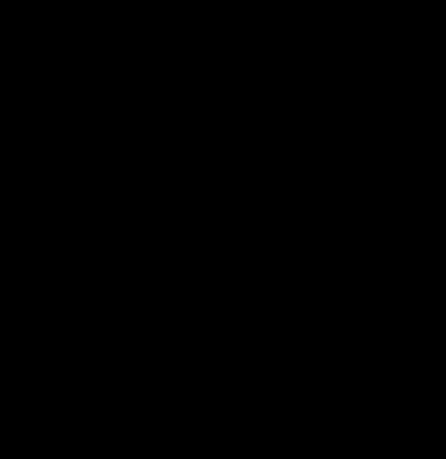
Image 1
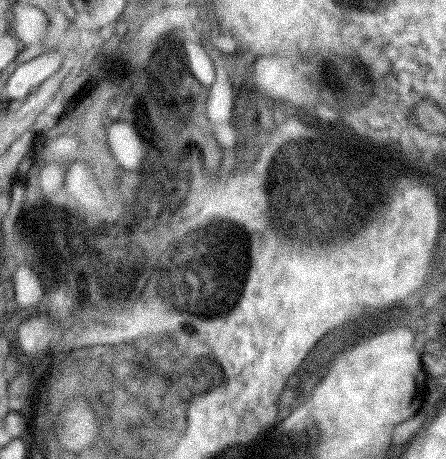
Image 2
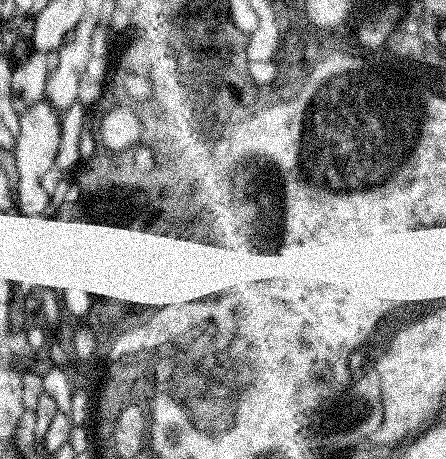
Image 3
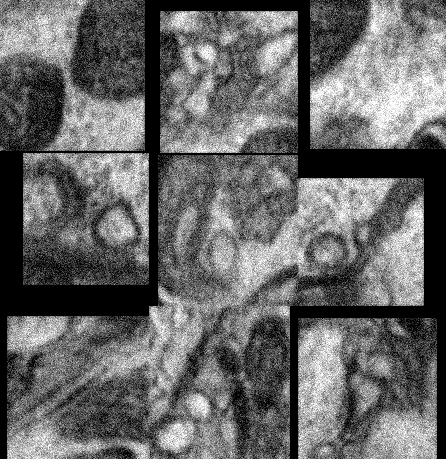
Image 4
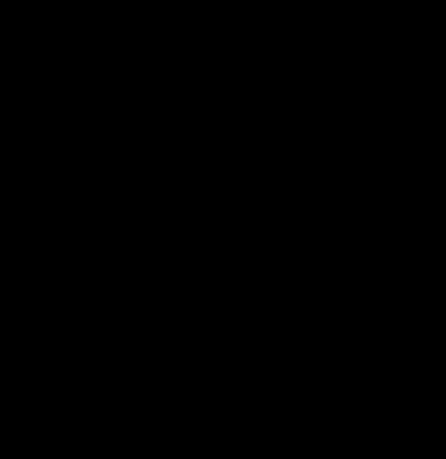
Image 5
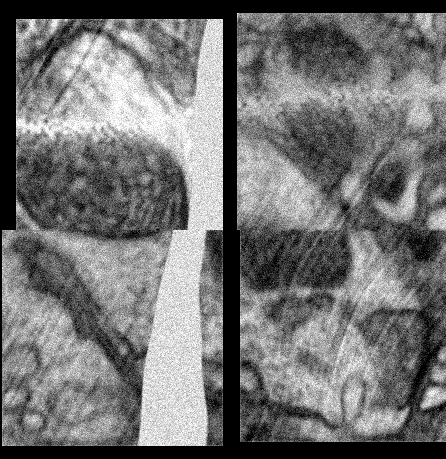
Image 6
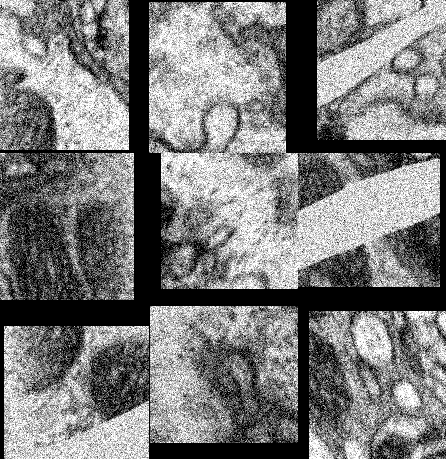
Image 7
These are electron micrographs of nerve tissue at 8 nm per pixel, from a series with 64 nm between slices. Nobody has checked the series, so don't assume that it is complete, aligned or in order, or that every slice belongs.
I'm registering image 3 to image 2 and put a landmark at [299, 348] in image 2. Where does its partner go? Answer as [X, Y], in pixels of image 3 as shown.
[363, 323]

